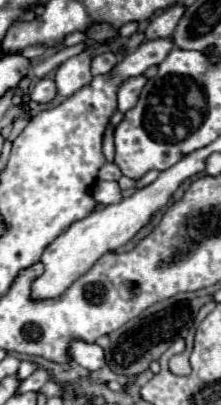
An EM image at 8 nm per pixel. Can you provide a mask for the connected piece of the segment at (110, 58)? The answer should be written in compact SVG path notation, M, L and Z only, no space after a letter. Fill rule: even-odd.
M97 52L91 58L91 74L107 74L117 64L117 56L113 52Z

